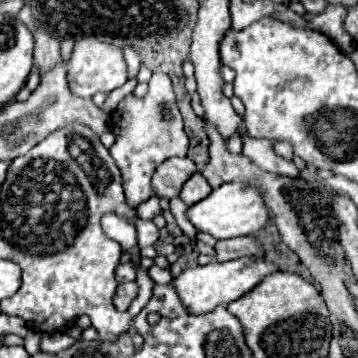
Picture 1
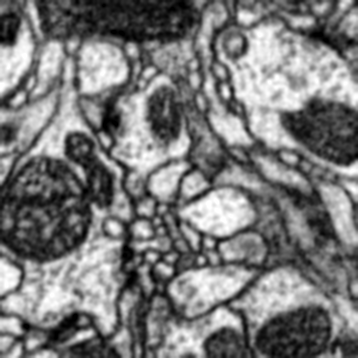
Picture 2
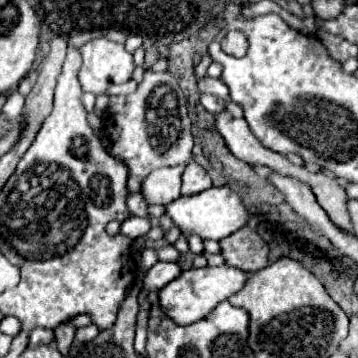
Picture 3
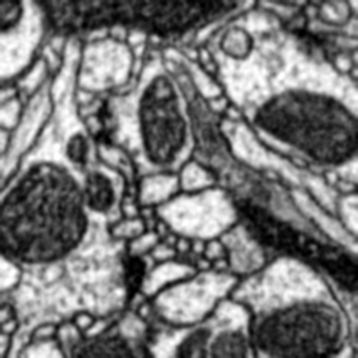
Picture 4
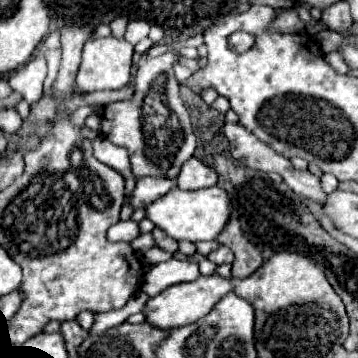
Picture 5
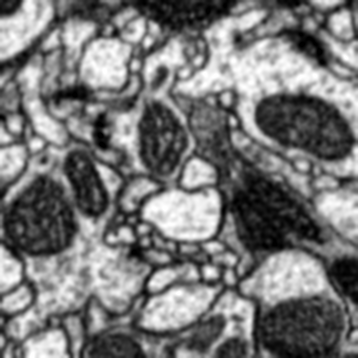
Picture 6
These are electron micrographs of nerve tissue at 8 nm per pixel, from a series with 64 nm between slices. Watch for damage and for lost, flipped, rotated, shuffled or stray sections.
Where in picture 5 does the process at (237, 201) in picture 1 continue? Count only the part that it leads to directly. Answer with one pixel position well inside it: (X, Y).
(187, 216)

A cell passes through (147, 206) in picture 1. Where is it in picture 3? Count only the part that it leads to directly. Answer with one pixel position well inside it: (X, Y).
(135, 201)

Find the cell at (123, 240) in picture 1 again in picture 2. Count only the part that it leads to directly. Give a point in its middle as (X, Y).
(116, 229)

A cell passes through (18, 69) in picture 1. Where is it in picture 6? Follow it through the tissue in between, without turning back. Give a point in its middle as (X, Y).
(4, 20)

